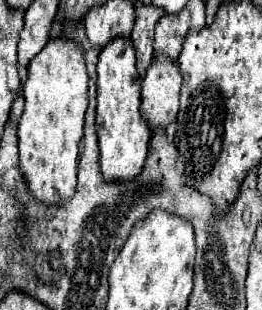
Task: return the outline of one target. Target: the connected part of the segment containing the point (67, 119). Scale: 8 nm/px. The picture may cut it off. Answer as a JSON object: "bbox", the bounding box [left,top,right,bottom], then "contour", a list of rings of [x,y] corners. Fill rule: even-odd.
{"bbox":[19,37,89,205],"contour":[[[49,37],[47,45],[31,59],[27,67],[27,81],[23,85],[25,111],[19,119],[19,159],[27,187],[37,201],[59,205],[73,197],[77,185],[77,161],[79,141],[83,137],[83,121],[89,103],[89,75],[85,69],[83,47],[73,39]]]}

